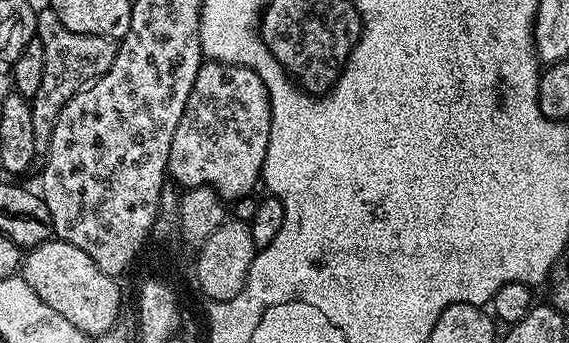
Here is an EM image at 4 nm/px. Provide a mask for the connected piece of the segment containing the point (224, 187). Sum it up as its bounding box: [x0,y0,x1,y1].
[169,61,270,203]

